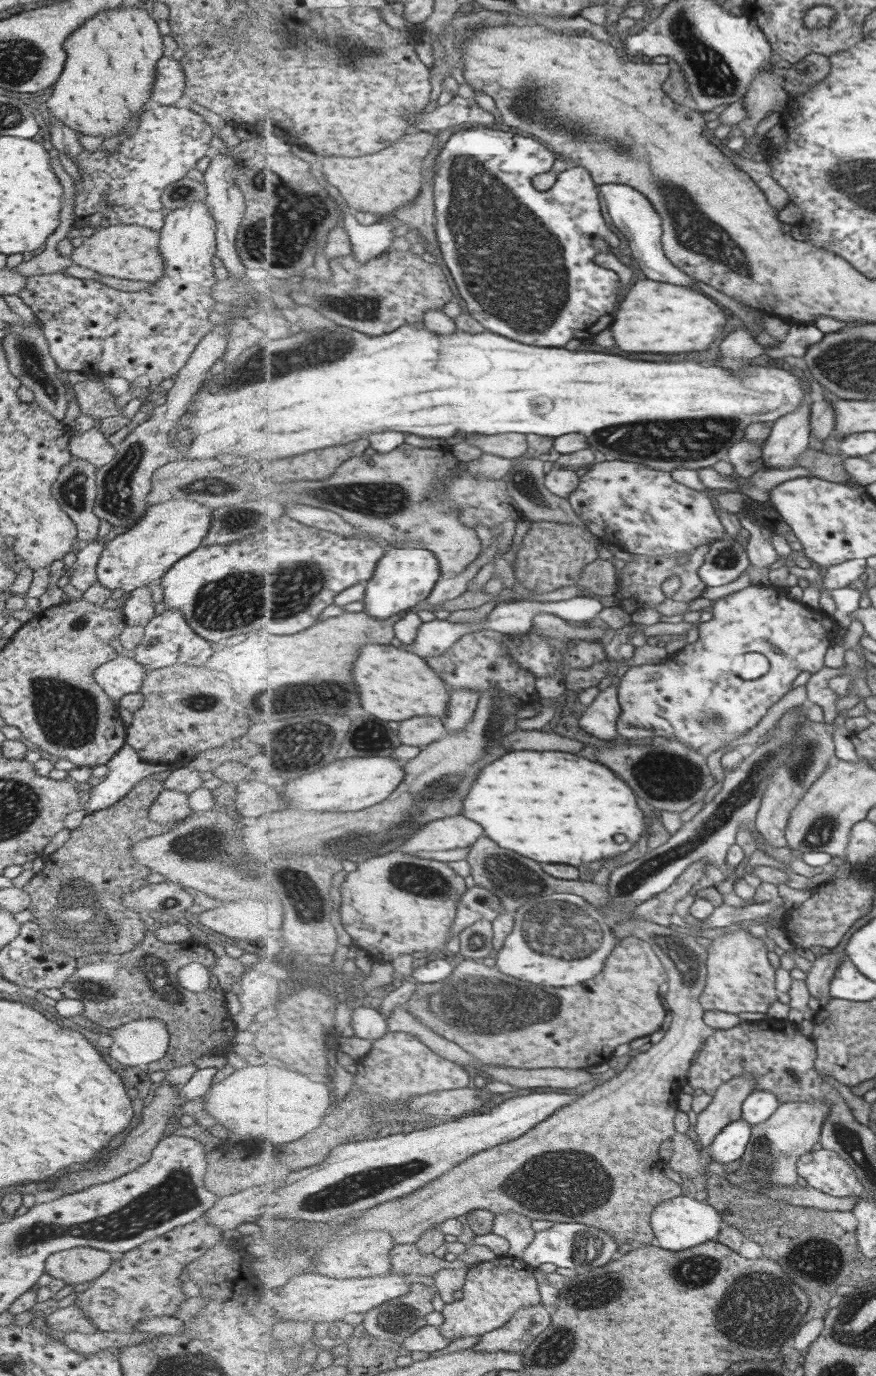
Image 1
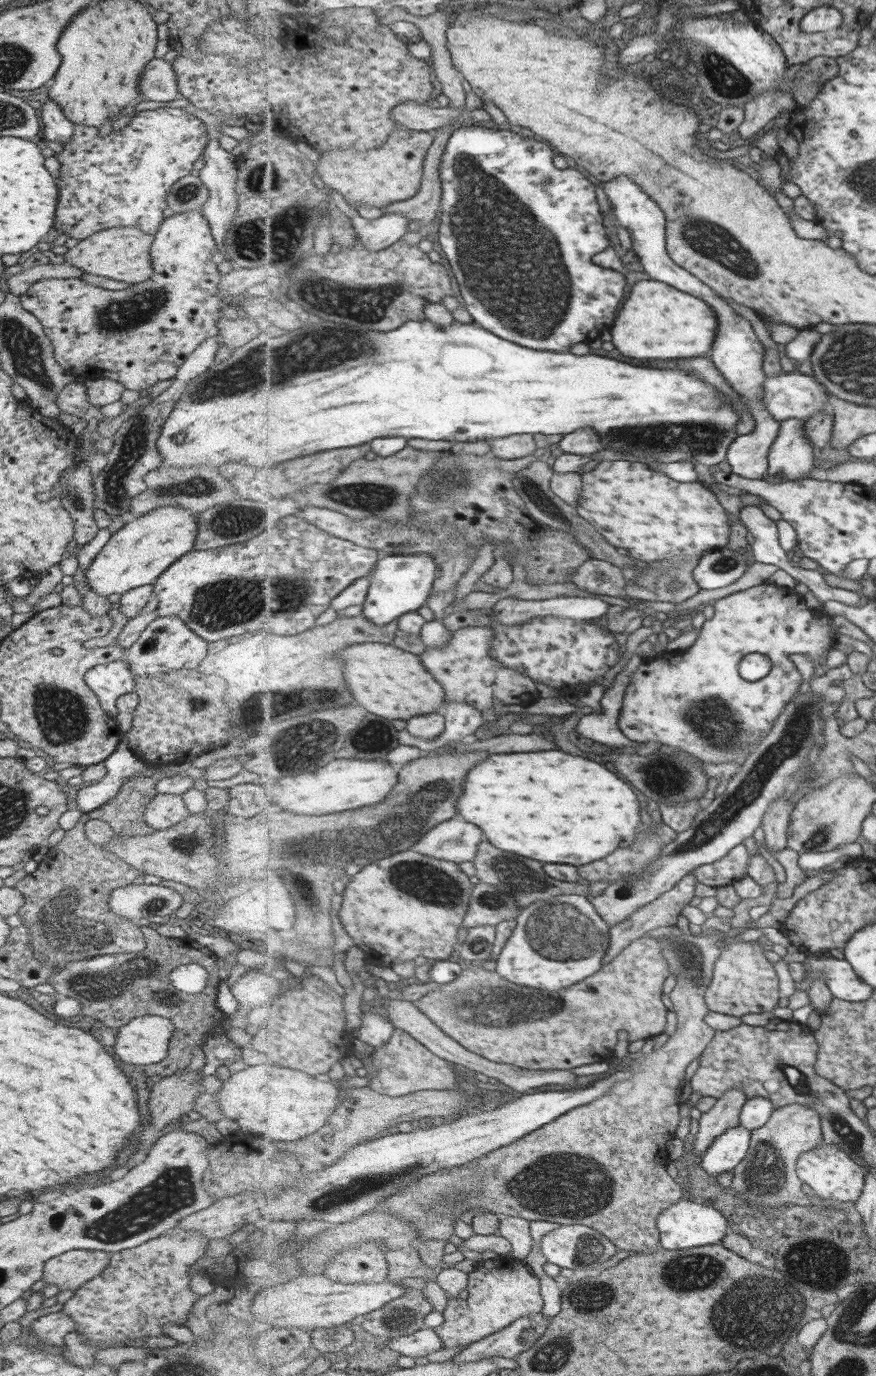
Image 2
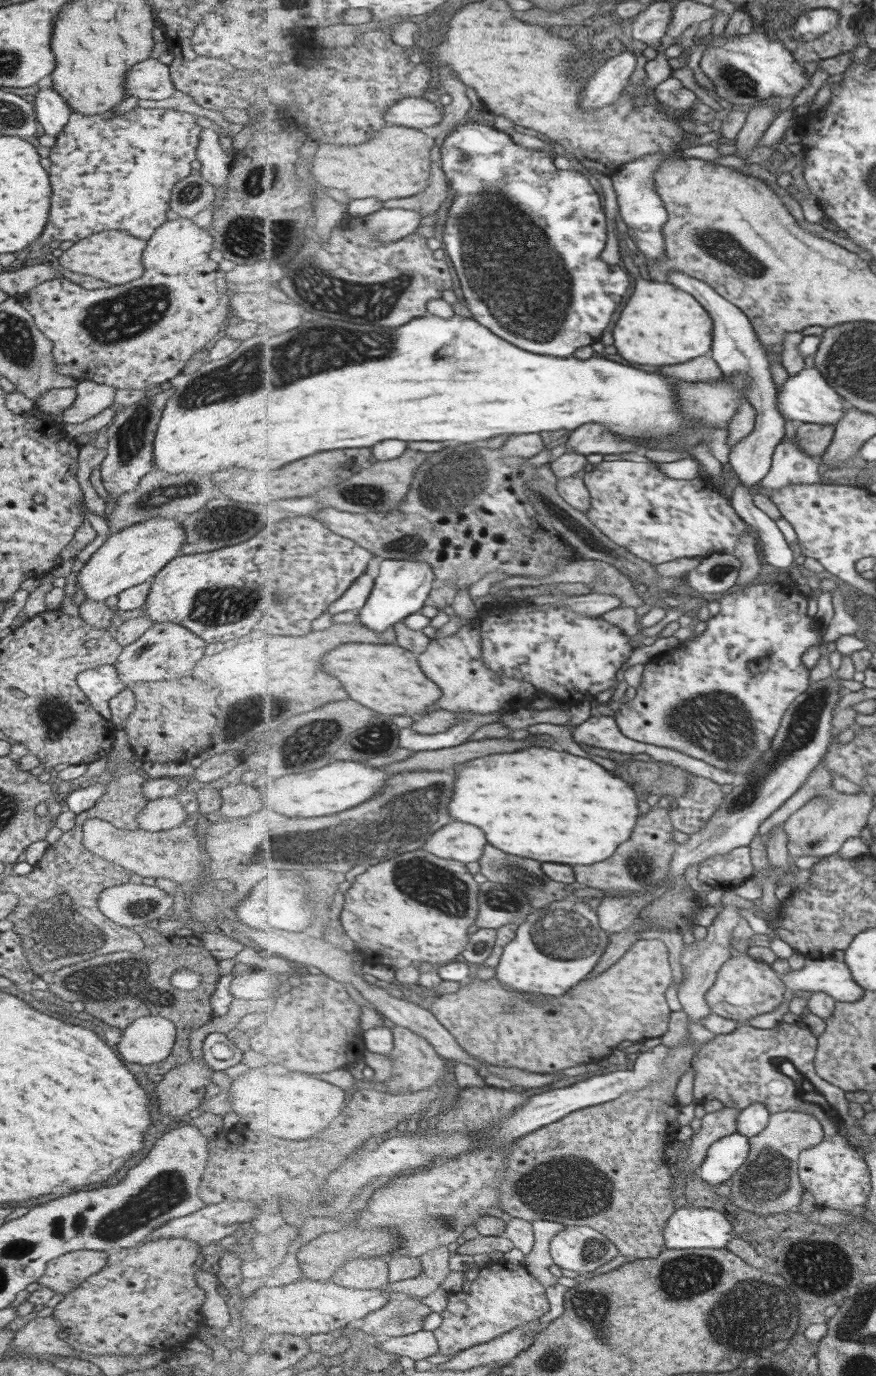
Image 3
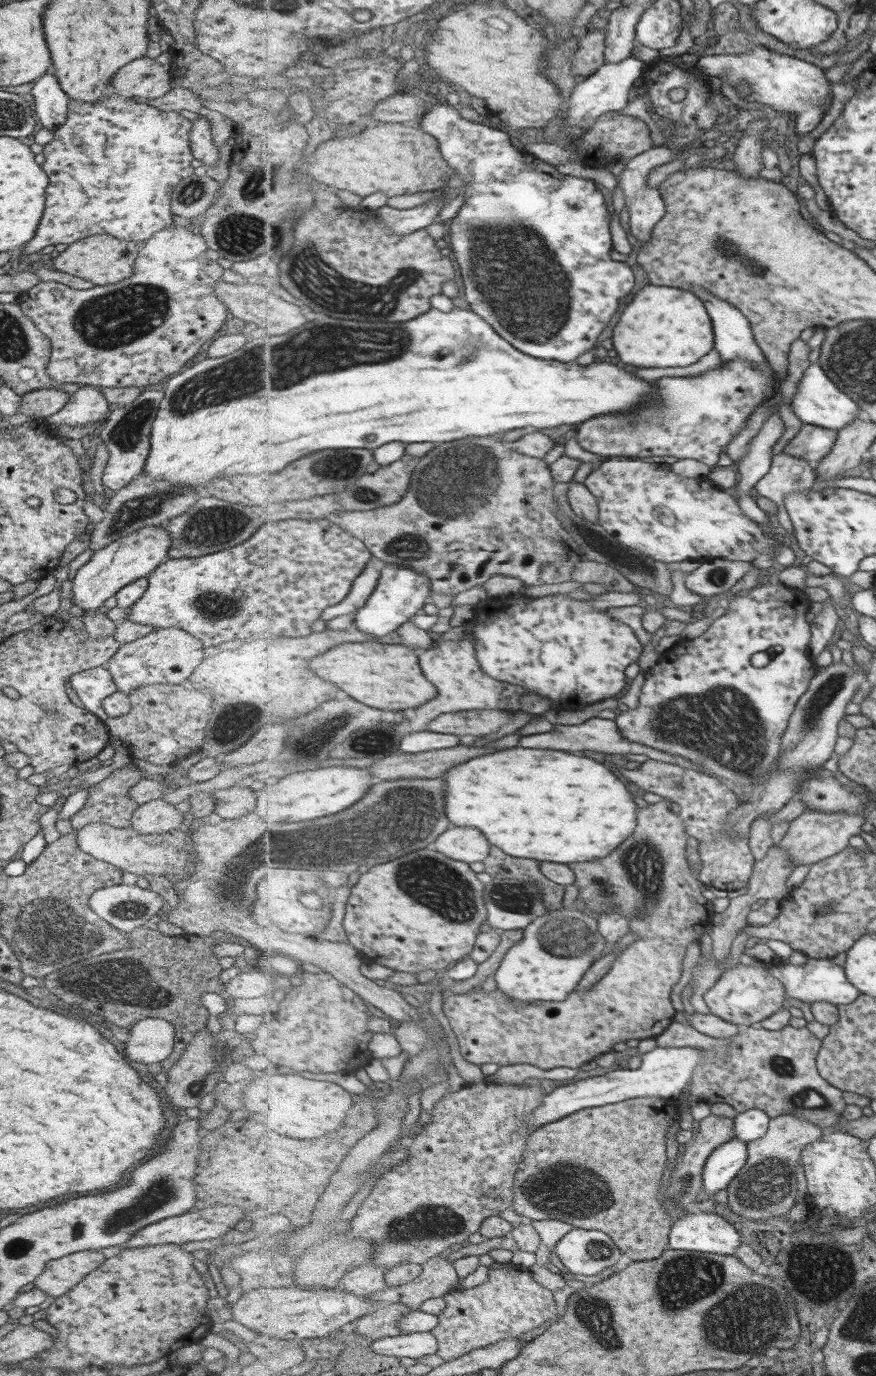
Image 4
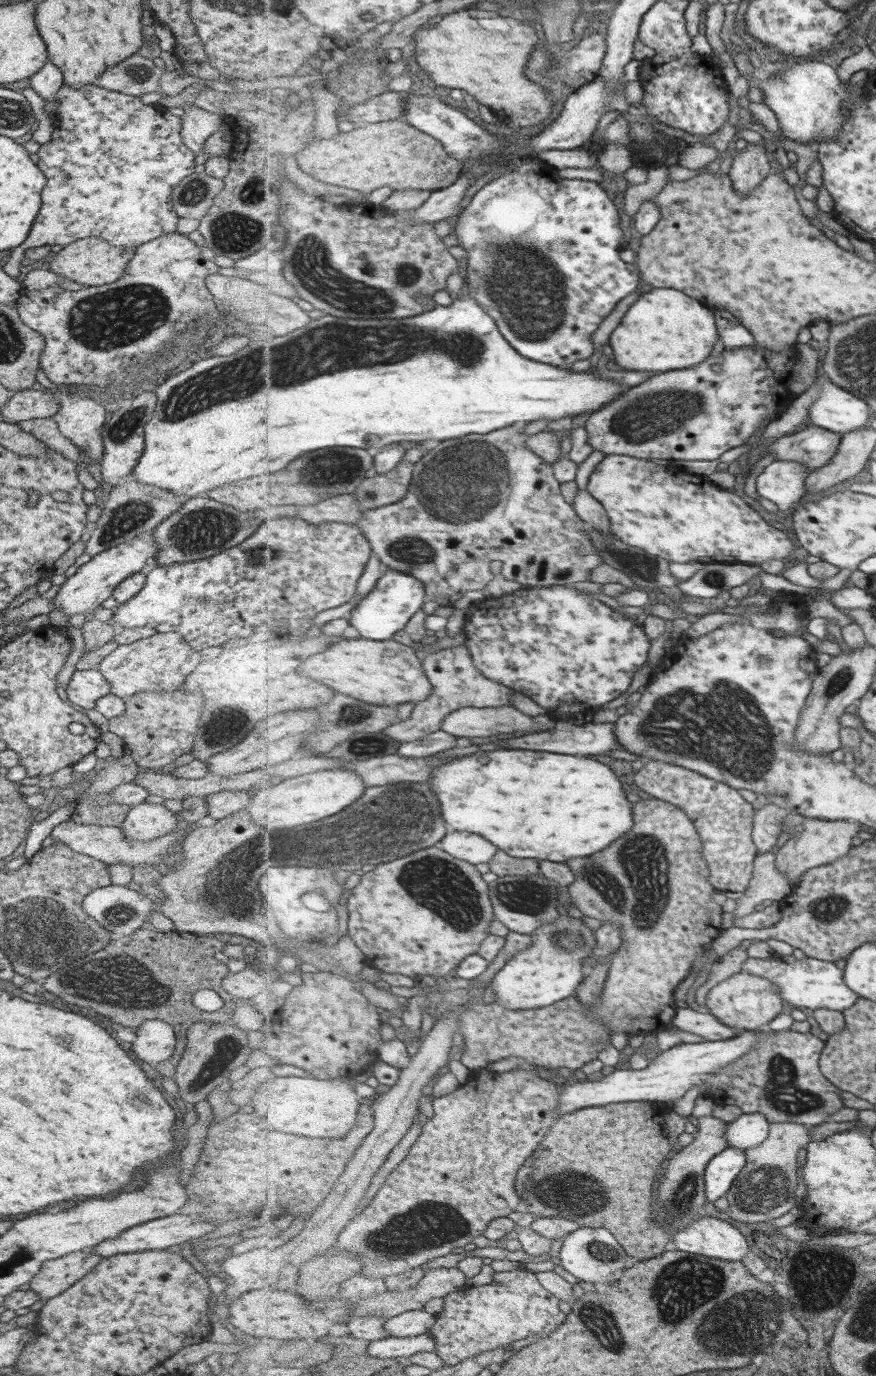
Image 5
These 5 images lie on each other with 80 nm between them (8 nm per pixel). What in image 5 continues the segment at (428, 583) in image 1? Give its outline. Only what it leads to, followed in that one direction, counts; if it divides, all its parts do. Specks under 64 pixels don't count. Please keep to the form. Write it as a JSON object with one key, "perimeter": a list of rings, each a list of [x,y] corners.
{"perimeter":[[[387,568],[373,592],[351,610],[349,623],[358,631],[360,637],[387,641],[398,635],[399,630],[407,627],[407,622],[423,608],[427,599],[427,588],[423,581],[409,573]]]}

